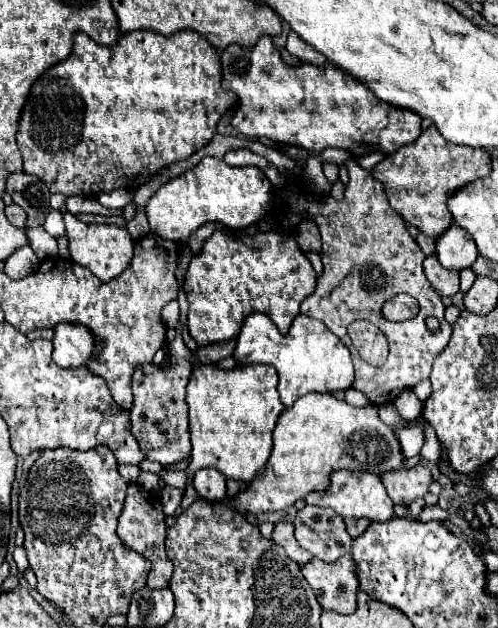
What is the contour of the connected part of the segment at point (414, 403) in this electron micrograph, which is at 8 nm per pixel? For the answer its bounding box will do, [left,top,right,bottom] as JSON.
[395,391,423,421]

